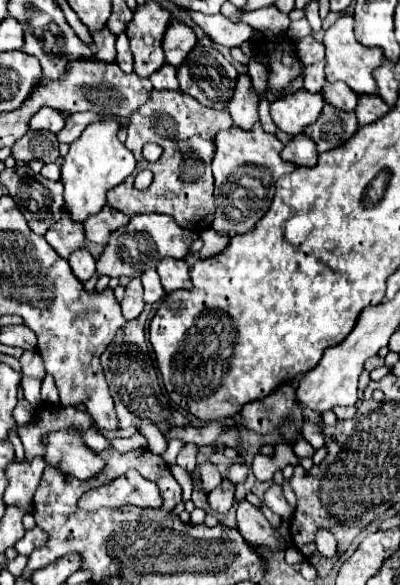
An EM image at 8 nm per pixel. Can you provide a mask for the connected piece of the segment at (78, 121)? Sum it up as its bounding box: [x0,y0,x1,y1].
[57,113,107,143]

